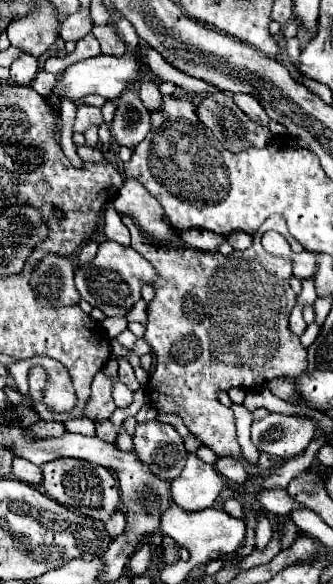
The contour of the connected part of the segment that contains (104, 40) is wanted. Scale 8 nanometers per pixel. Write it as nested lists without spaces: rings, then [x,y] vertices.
[[[110,23],[94,25],[92,35],[98,39],[104,55],[124,55],[126,49],[128,49],[124,39],[120,39],[120,35],[116,33],[116,27],[110,25]]]

